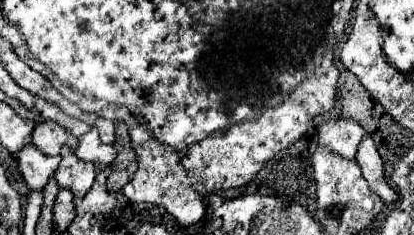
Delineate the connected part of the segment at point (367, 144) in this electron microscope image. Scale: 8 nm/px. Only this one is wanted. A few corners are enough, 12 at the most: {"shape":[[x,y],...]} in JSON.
{"shape":[[370,135],[356,153],[368,187],[386,203],[396,191],[384,179],[384,163]]}

